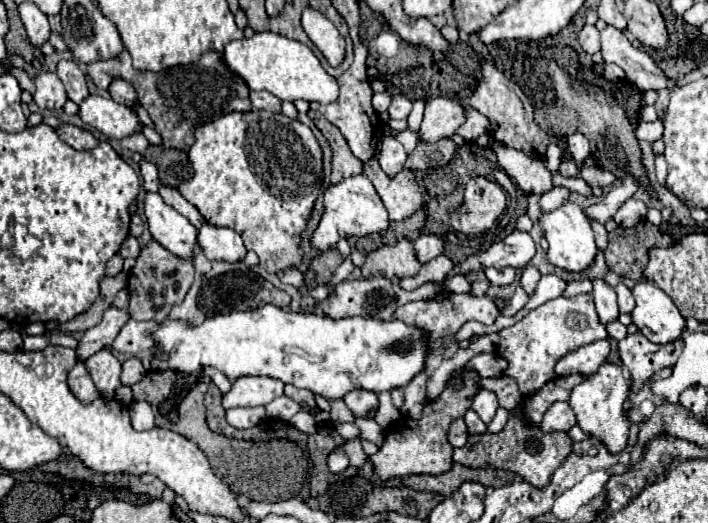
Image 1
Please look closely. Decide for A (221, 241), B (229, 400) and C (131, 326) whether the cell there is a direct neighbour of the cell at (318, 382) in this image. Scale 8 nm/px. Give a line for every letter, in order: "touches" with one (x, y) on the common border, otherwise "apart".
A: apart
B: touches (260, 375)
C: touches (153, 334)

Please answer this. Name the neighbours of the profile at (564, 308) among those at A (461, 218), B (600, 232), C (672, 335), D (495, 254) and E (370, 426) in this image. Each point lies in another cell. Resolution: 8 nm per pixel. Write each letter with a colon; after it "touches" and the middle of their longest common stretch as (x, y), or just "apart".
A: apart
B: apart
C: apart
D: apart
E: apart

